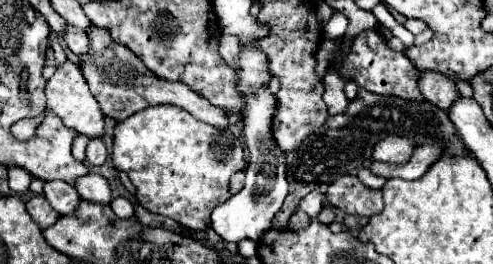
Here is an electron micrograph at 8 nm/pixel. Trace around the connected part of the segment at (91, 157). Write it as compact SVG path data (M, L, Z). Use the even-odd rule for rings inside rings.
M90 140L88 142L88 148L86 148L86 162L90 166L102 166L108 158L108 152L106 152L106 146L102 140Z

